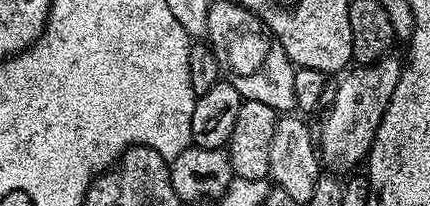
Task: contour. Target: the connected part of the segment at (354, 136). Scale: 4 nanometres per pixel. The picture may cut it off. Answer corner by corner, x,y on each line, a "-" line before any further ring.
387,57
379,59
377,63
355,66
339,78
343,79
335,91
333,88
329,100
330,112
322,119
323,133
320,140
321,162
331,172
350,171
361,159
363,162
369,156
376,129
380,129
380,121
384,117
384,109
388,109
388,101
392,101
392,93
396,93
396,85
402,76
403,60
394,58

